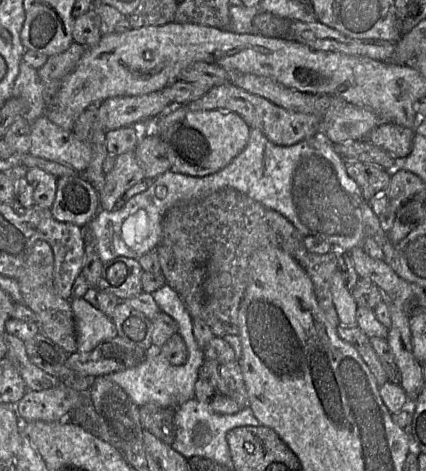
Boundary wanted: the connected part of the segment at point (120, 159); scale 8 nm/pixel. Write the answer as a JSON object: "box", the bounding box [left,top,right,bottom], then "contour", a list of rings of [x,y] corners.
{"box":[99,151,146,210],"contour":[[[134,151],[115,157],[113,169],[105,174],[105,185],[99,194],[100,210],[114,210],[116,201],[132,186],[146,179]]]}

